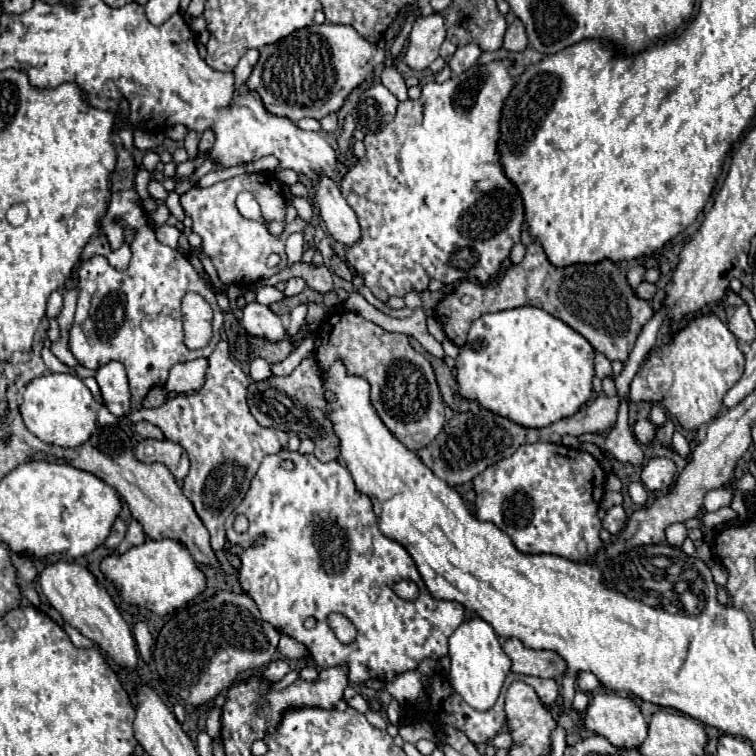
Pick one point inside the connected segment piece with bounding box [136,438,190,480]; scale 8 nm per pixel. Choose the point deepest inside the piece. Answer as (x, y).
(173, 455)

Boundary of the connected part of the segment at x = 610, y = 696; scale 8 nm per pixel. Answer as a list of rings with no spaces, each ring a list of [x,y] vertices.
[[[618,692],[596,694],[586,710],[584,724],[618,748],[638,748],[648,732],[638,704]]]

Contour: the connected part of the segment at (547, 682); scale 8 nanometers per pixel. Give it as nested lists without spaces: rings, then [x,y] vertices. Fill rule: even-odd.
[[[510,672],[510,674],[506,676],[504,688],[508,688],[514,680],[522,680],[522,682],[526,682],[526,684],[530,684],[530,686],[534,686],[536,694],[540,696],[540,700],[542,700],[546,706],[554,704],[554,702],[556,702],[556,698],[558,698],[560,686],[558,686],[558,682],[556,682],[554,678],[536,678],[536,676],[524,676],[524,674],[514,674],[514,672]]]

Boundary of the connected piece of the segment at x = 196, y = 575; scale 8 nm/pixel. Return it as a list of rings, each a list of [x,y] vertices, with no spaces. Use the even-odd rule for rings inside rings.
[[[172,538],[164,540],[146,540],[144,544],[130,548],[126,554],[112,554],[102,560],[102,572],[110,582],[116,584],[120,596],[128,604],[144,606],[158,616],[170,614],[178,606],[196,598],[206,590],[206,576],[200,566],[194,562],[190,550]]]

